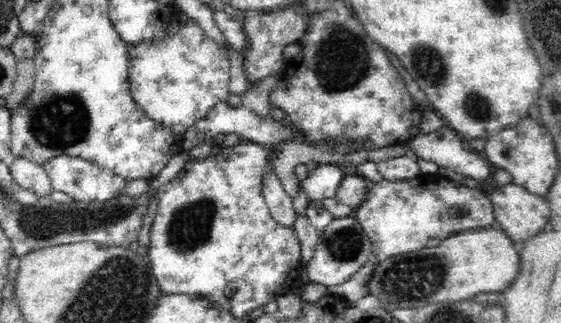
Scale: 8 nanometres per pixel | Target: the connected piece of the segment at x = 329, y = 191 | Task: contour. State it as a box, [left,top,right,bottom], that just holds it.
[301,164,345,202]

